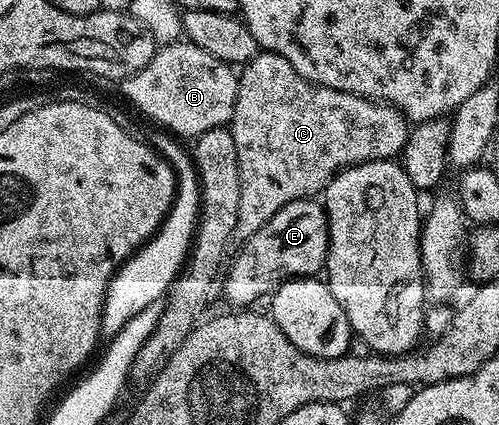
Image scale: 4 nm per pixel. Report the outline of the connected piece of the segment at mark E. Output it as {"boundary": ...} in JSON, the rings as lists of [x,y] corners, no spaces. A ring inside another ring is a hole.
{"boundary":[[[317,199],[288,202],[252,238],[248,238],[233,253],[230,269],[225,269],[226,281],[221,281],[220,290],[226,295],[227,305],[242,310],[254,306],[258,299],[269,297],[274,289],[286,280],[310,278],[323,271],[326,251],[330,241],[330,227],[326,221],[326,209]]]}

